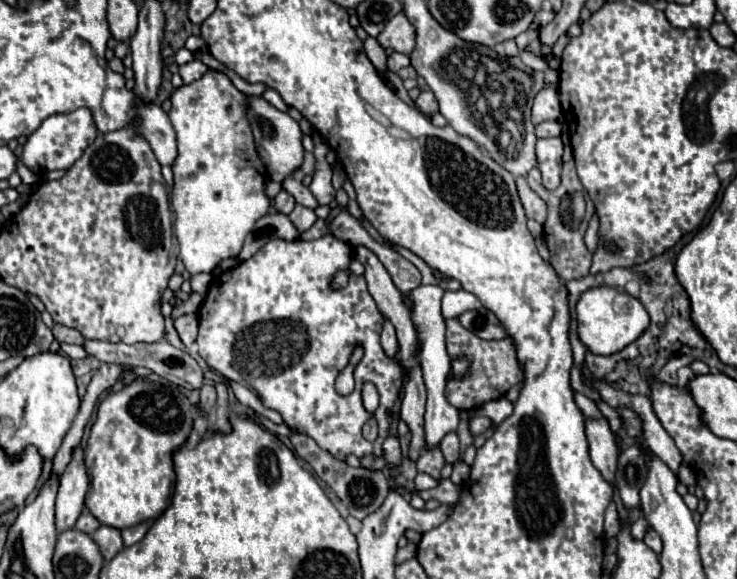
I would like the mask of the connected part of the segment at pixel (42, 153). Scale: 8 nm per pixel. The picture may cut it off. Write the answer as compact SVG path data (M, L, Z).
M81 107L71 113L51 115L39 125L39 129L33 135L29 135L21 161L35 175L47 175L49 171L55 171L55 169L69 169L83 155L85 147L89 143L93 143L95 137L97 137L97 127L95 127L93 115L89 115L87 107Z

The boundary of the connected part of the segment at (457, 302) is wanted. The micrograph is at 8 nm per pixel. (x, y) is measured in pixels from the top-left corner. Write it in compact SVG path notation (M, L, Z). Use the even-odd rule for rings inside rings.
M463 289L445 291L445 295L443 295L443 317L445 319L459 317L461 313L465 313L469 309L479 309L479 307L481 307L481 301L473 293L467 293Z

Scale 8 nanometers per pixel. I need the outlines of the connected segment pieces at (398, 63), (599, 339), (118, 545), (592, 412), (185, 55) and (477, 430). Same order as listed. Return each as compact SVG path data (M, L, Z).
M391 53L387 65L389 65L389 71L399 71L401 67L409 67L411 61L409 61L409 57L403 55L403 53Z
M593 287L581 295L577 301L575 313L577 313L577 335L581 343L595 355L613 355L633 343L647 327L649 327L649 315L639 299L625 295L625 309L619 305L621 295L613 287Z
M101 525L101 527L93 533L93 539L99 543L105 561L113 559L113 555L117 555L117 551L121 551L121 549L125 547L125 545L123 545L123 537L121 537L121 531L115 529L115 527Z
M575 393L575 401L587 419L599 419L601 417L601 411L597 409L597 405L589 397L585 397L583 393Z
M179 49L175 55L164 58L164 66L168 66L171 63L185 65L186 63L189 63L189 61L193 61L193 53L191 53L191 51L187 51L187 49Z
M471 417L469 419L469 431L471 431L471 435L485 433L489 429L489 425L491 425L489 417Z

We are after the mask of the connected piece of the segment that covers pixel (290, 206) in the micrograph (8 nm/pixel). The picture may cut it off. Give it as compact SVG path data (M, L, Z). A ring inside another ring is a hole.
M281 191L277 197L275 197L275 209L279 211L279 213L285 213L285 215L289 215L293 209L295 209L295 199L293 199L293 195L289 195L287 191Z

